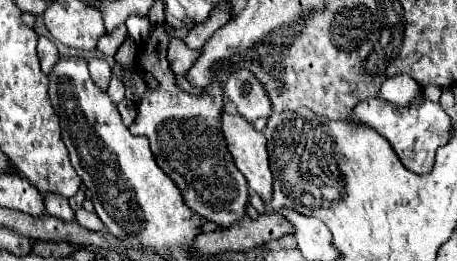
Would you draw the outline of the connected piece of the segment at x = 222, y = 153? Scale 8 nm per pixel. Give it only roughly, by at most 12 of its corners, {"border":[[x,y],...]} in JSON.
{"border":[[155,25],[139,47],[143,93],[133,135],[207,221],[245,215],[247,179],[227,149],[223,87],[177,85],[171,39]]}

